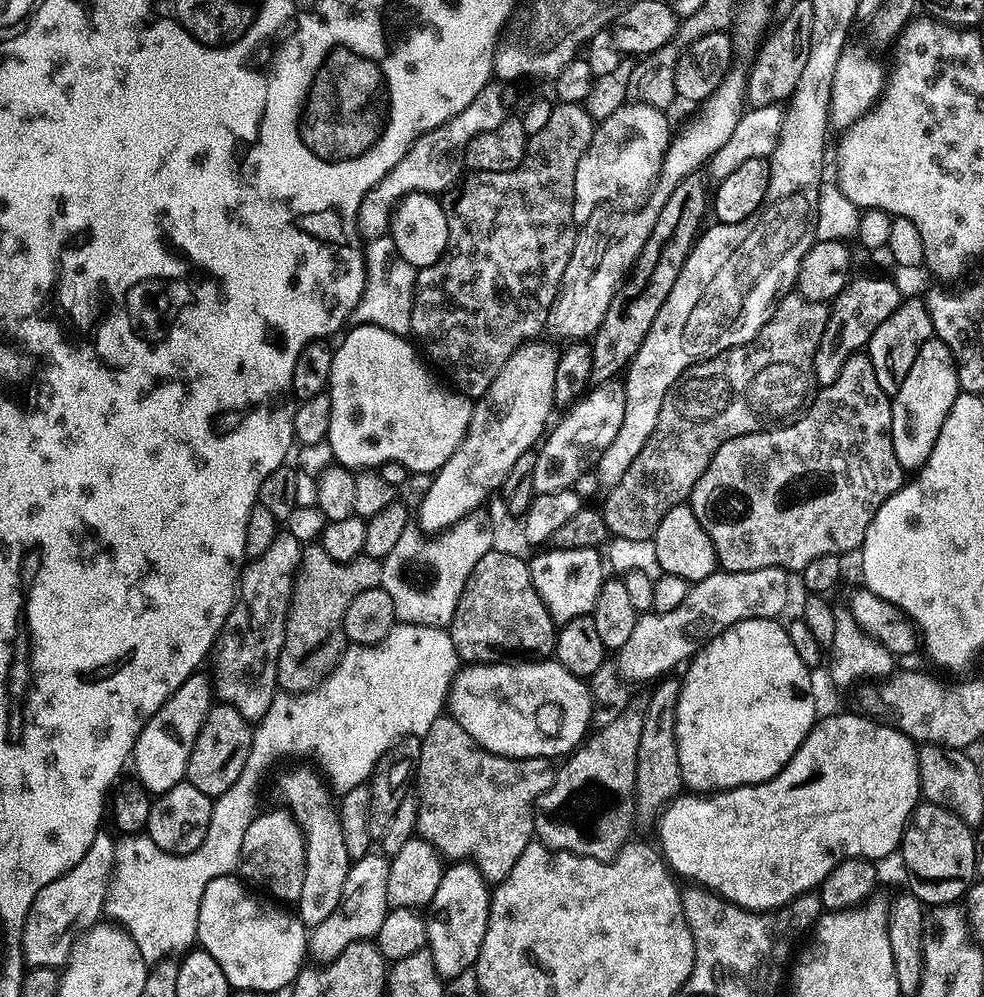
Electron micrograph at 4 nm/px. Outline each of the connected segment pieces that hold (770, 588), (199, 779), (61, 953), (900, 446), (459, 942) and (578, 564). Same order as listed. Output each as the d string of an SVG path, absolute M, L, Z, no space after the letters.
M763 568L749 572L717 570L689 587L682 606L665 612L645 612L637 615L636 625L626 646L615 653L614 663L623 680L633 685L667 677L671 668L696 655L709 640L730 626L750 618L775 620L783 617L788 604L789 573L783 568Z
M213 703L206 714L206 722L202 722L202 730L198 730L198 742L194 742L194 750L190 750L188 759L187 783L198 786L202 794L210 797L221 796L238 782L238 774L246 766L246 758L250 758L253 725L238 710L229 704Z
M101 830L94 842L90 842L90 850L86 850L82 862L38 890L22 930L24 963L28 968L60 970L67 964L77 940L101 919L112 878L115 853L113 837L108 837L107 831Z
M935 338L922 342L918 350L918 358L914 358L914 366L910 366L910 374L906 374L906 382L898 390L892 402L892 441L894 442L894 458L905 470L918 470L930 458L930 450L934 450L934 442L938 442L938 430L942 430L942 422L946 422L946 414L950 414L950 406L954 406L954 398L962 389L956 373L956 360L946 346L946 342Z
M452 862L445 867L424 921L428 935L426 946L434 958L434 970L445 981L453 980L475 965L482 950L482 938L486 938L491 901L488 881L471 862Z
M553 547L537 552L540 553L534 558L531 557L528 569L532 575L534 586L554 623L559 626L579 616L591 614L596 605L598 590L606 579L606 573L604 573L606 564L601 553L596 548L578 550Z

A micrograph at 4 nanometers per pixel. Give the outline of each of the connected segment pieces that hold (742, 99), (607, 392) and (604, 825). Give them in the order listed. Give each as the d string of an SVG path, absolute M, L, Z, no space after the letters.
M734 66L728 71L727 78L699 105L700 113L685 122L680 136L673 135L669 139L660 167L660 179L637 207L641 207L637 212L611 212L611 207L601 206L590 214L586 223L579 225L574 250L570 262L566 262L566 274L560 283L560 294L548 315L546 328L549 333L565 336L568 342L580 342L595 336L598 326L602 326L602 318L606 318L606 310L610 310L617 288L631 272L638 254L642 254L642 246L646 246L646 238L650 238L650 230L654 230L654 222L658 222L666 198L674 194L686 177L699 173L713 154L722 150L730 134L734 134L734 126L738 126L746 111L747 86L748 74L743 67Z
M619 379L589 387L586 395L567 409L568 412L556 424L556 429L543 437L536 452L537 462L532 472L533 490L557 492L572 488L585 469L591 469L595 460L614 442L618 426L622 426L622 414L626 414L626 394Z
M629 706L614 722L605 728L597 728L584 743L556 768L556 777L538 799L534 809L534 832L539 843L557 852L572 852L575 856L612 860L620 853L620 847L629 843L628 836L636 819L636 763L638 762L638 738L642 738L643 711Z

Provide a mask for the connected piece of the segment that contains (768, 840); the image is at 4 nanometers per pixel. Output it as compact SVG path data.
M844 712L841 716L821 715L817 719L816 725L810 730L810 734L806 734L802 746L798 746L798 750L790 758L790 762L786 762L786 766L782 766L782 770L778 770L778 774L774 774L774 778L770 778L766 782L743 784L740 788L729 788L715 794L681 794L677 796L661 812L658 821L658 829L660 828L658 848L669 869L677 877L686 876L690 879L688 881L697 882L709 892L716 892L724 900L730 900L740 908L746 908L751 912L770 912L777 908L783 908L794 898L819 889L820 883L828 877L830 870L834 870L834 866L838 866L844 860L861 856L864 860L880 862L883 856L888 856L891 852L893 855L899 849L900 839L904 837L904 830L907 828L909 820L912 819L912 811L922 800L918 748L906 733L891 723L881 722L879 719L853 712Z

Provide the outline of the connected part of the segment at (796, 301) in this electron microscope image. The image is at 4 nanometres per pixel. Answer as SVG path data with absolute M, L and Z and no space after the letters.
M789 291L779 297L772 315L750 342L711 356L708 360L701 360L698 364L691 364L676 379L662 402L654 434L650 434L646 446L642 446L642 454L634 458L634 463L630 470L626 470L622 482L607 489L605 496L608 497L604 500L602 511L608 531L613 537L652 540L666 510L685 503L691 497L698 478L706 474L706 466L710 466L710 458L714 458L722 442L755 432L769 432L771 428L793 423L797 413L811 401L817 387L814 354L826 330L828 310L827 303L810 302L802 298L799 292Z

